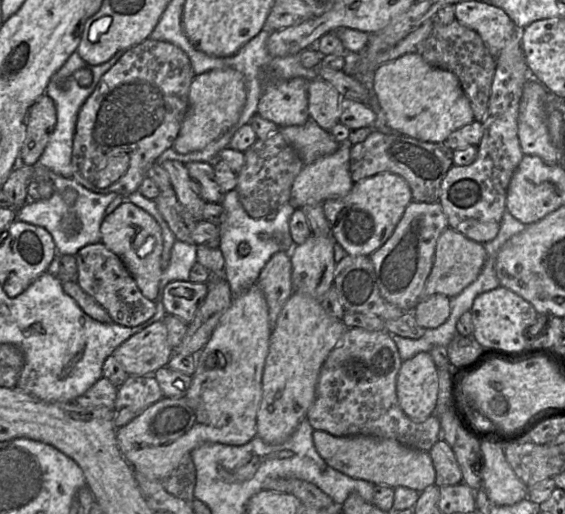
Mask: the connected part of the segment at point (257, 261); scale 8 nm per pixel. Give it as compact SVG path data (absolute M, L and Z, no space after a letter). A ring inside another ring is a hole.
M235 189L224 194L220 204L225 211L225 219L219 225L219 249L225 260L224 278L229 283L233 300L256 283L261 270L272 256L280 251L290 253L293 249L295 244L291 237L289 222L295 208L290 202L287 202L279 206L276 211L268 216L253 219L245 211ZM275 233L282 233L282 239L273 240L272 237ZM241 243L249 245L250 252L246 256L241 256L238 252Z

